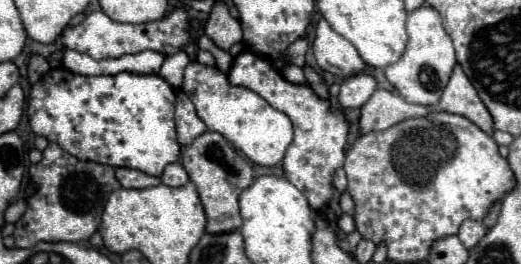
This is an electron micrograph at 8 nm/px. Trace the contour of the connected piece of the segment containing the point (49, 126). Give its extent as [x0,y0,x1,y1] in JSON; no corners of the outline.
[28,67,180,177]

